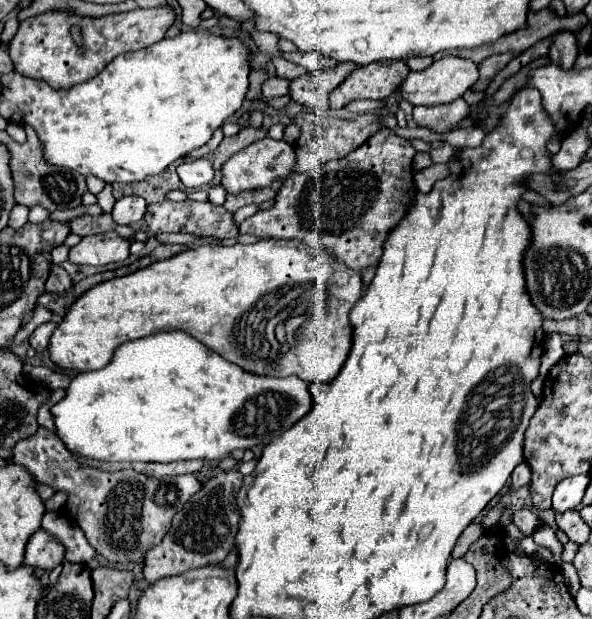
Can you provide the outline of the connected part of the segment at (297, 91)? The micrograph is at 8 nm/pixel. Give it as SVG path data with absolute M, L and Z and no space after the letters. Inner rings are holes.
M339 62L335 68L325 72L307 72L295 80L291 80L291 98L299 104L305 104L313 110L329 108L329 92L339 86L347 74L357 68L353 62Z

